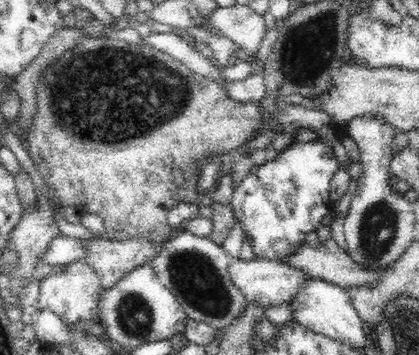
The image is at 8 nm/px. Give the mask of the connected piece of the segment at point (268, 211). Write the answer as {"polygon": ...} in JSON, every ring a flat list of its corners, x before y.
{"polygon":[[326,139,293,140,285,150,270,156,264,165,242,178,232,195,231,206,256,258,282,261,290,250,305,243,310,230,318,229,333,216,330,181,340,167]]}

